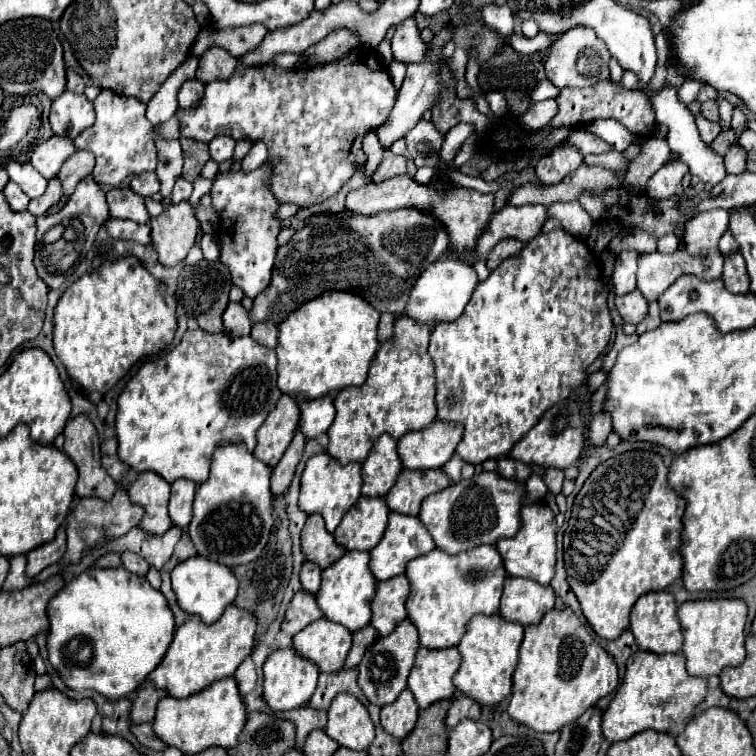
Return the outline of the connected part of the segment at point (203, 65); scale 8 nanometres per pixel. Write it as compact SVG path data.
M220 46L208 48L200 56L200 66L196 72L196 80L208 84L212 80L228 80L234 74L238 58L234 58L228 50Z

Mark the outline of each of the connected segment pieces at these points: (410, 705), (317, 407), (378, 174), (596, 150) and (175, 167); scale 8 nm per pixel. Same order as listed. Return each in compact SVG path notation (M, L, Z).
M406 688L392 704L382 706L380 722L388 734L402 740L414 728L414 724L418 720L418 710L420 708L418 708L412 692Z
M330 396L308 400L300 408L302 408L300 430L304 432L306 438L316 438L328 432L330 424L334 422L334 404Z
M386 152L380 166L374 172L374 182L384 182L384 180L398 176L398 174L406 174L406 158Z
M578 130L578 132L572 132L572 136L568 138L570 144L576 144L584 154L602 154L602 152L608 152L610 146L594 136L592 132L586 132L586 130Z
M158 138L156 148L158 164L155 171L161 183L160 192L165 199L171 195L176 178L182 174L183 152L178 139Z

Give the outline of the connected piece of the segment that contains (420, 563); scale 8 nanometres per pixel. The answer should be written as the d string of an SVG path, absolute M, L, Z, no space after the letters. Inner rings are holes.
M476 546L456 556L434 548L432 552L412 560L406 568L406 576L412 594L408 596L406 610L408 618L418 628L420 646L450 648L466 634L466 624L474 614L498 612L506 568L494 546Z

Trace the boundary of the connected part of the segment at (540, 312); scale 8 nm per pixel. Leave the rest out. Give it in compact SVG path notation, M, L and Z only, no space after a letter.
M556 228L550 234L538 234L530 242L524 244L522 252L516 256L506 258L496 270L490 272L490 276L484 282L478 282L470 302L466 304L462 316L454 322L440 322L434 326L430 336L428 354L434 362L434 378L436 378L436 404L438 404L438 418L448 422L462 422L464 424L464 436L456 448L458 456L472 464L482 464L488 458L500 458L506 456L512 446L542 418L542 414L552 408L552 404L566 400L578 386L588 382L588 366L606 350L612 334L612 316L606 304L606 288L602 282L602 270L596 262L596 256L586 246L584 240L576 240L572 234L568 234L564 228Z

